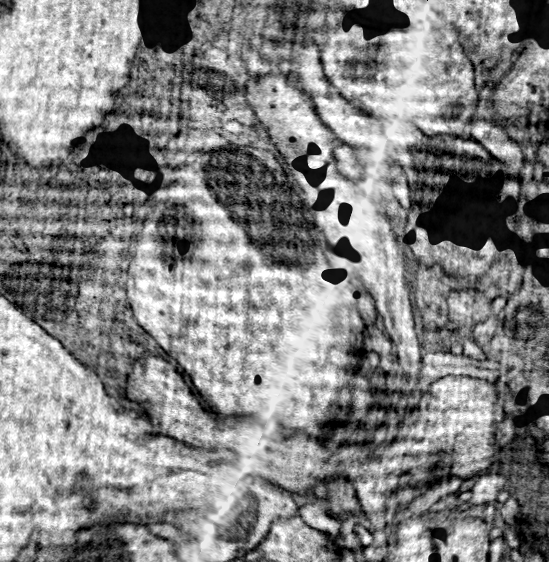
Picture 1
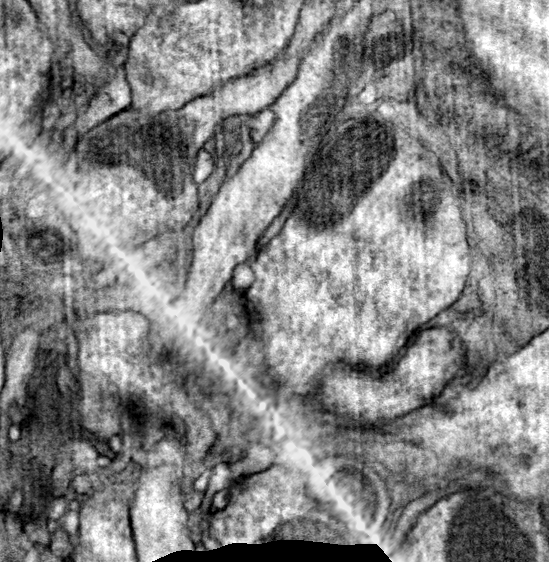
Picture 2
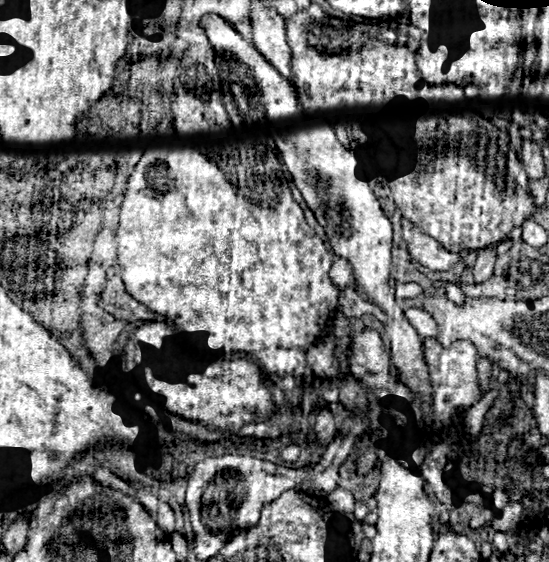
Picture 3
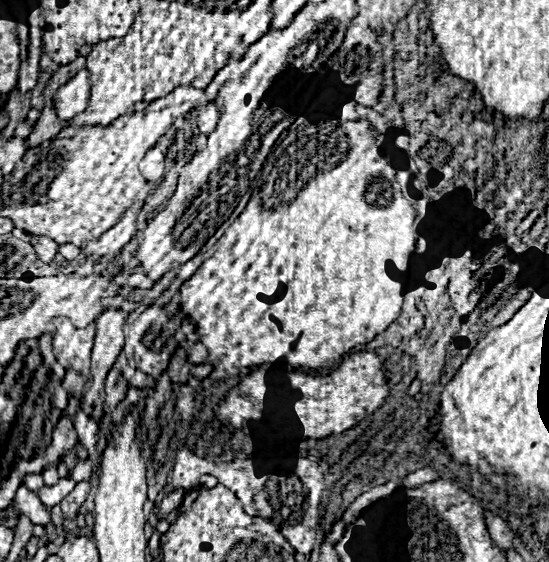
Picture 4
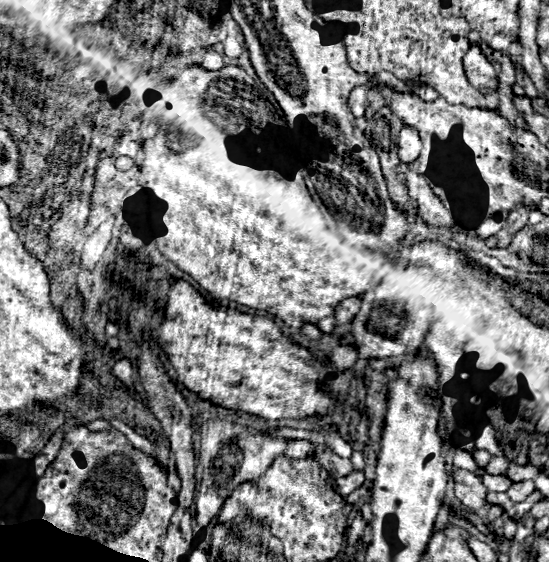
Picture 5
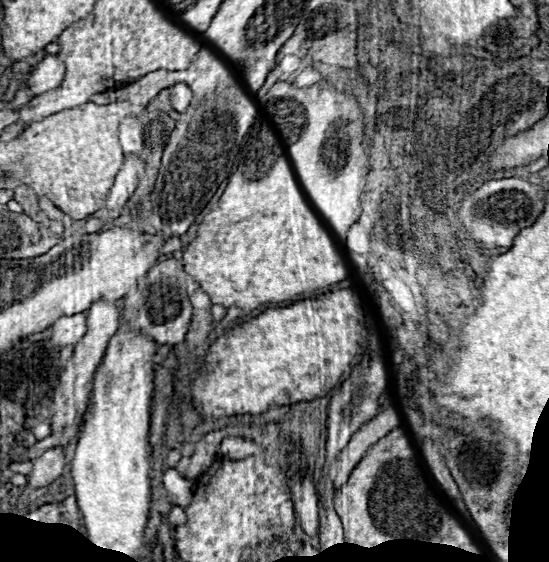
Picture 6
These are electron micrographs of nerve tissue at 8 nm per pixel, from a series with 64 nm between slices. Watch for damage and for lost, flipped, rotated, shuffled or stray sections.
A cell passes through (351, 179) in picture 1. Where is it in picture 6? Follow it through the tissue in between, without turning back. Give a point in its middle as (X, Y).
(180, 96)

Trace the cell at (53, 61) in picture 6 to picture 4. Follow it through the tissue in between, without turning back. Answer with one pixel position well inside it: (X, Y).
(73, 98)

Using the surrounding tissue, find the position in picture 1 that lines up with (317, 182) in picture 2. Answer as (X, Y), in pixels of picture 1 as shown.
(286, 210)

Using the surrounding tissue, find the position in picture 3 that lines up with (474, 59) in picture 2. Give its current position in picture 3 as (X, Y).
(118, 93)

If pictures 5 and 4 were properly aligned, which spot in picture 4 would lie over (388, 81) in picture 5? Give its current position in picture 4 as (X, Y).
(174, 95)

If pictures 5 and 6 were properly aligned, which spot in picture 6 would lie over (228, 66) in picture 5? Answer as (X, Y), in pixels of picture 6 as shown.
(286, 87)

